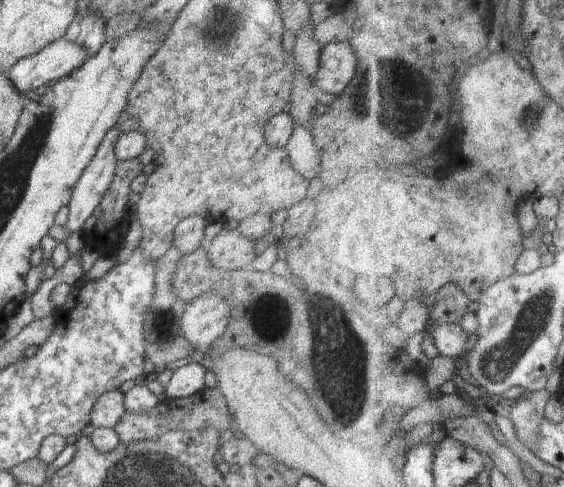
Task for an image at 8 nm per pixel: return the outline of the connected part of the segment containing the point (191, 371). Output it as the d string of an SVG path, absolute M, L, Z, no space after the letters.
M188 363L180 369L176 369L168 383L164 395L167 399L188 398L206 389L205 377L208 370L205 370L202 363Z

